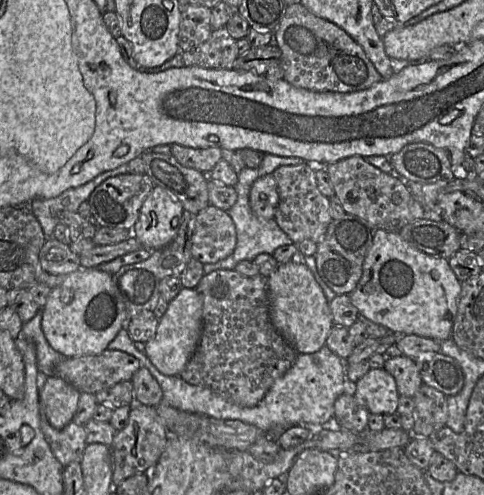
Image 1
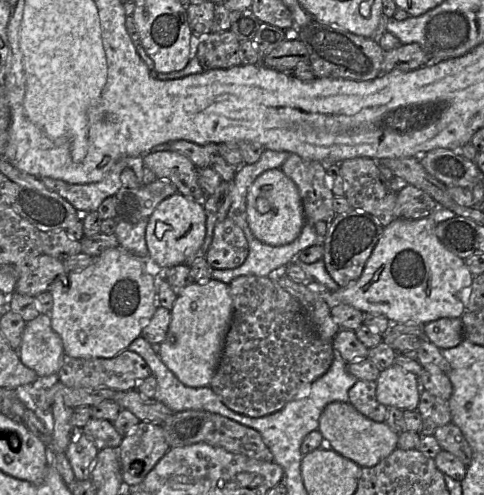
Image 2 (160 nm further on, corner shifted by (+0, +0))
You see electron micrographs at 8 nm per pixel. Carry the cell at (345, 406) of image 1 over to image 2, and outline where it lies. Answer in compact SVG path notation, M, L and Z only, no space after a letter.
M358 380L348 392L349 401L366 418L383 423L386 421L388 407L376 398L376 381Z

